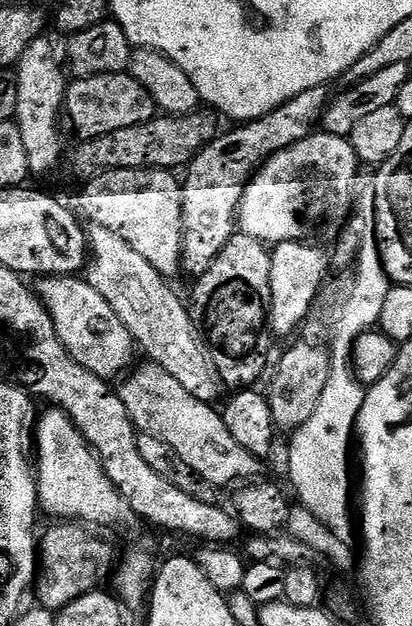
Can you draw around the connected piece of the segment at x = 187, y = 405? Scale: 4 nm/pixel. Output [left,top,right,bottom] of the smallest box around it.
[118,361,262,489]

